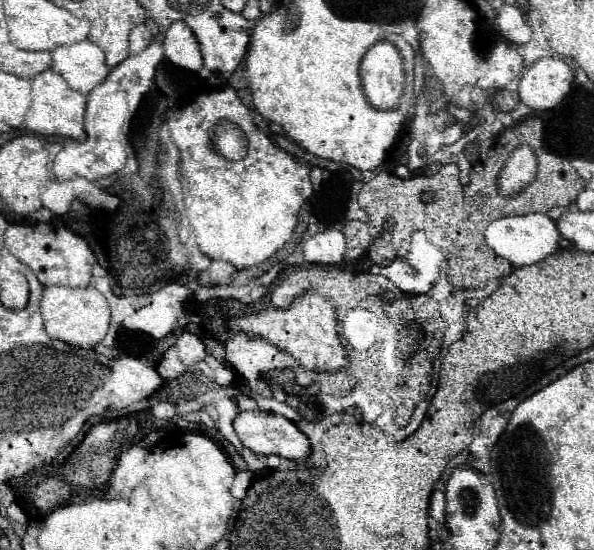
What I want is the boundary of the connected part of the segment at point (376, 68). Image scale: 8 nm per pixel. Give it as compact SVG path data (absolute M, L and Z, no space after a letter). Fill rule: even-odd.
M374 42L360 64L362 90L370 106L392 110L404 92L408 66L392 42Z

